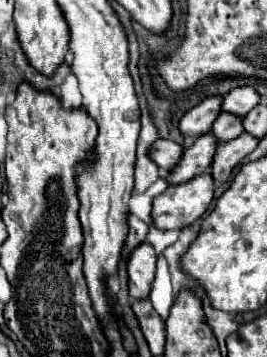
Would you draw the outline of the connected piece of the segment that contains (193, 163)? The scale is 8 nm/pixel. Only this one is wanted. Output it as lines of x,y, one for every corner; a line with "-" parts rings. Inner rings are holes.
211,133
201,135
189,149
183,151
181,163
177,163
177,167
169,173
167,181
171,185
177,185
177,183
185,183
201,173
207,173
211,167
215,149
217,149
217,141
213,139
213,135

